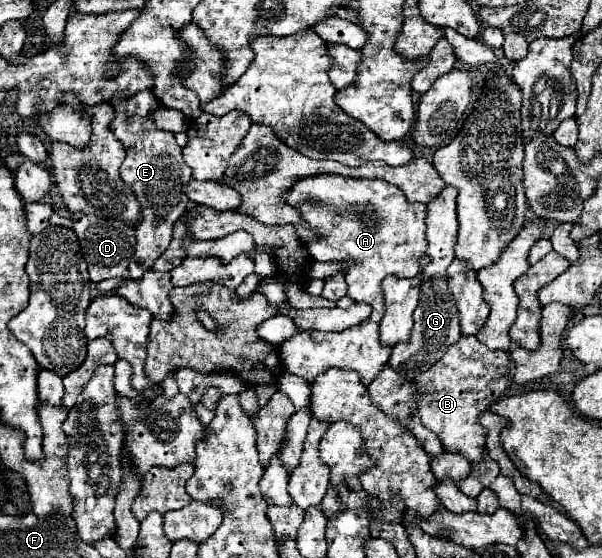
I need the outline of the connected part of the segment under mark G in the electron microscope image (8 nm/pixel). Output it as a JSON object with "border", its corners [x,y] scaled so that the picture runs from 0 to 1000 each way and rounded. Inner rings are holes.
{"border":[[[716,498],[706,502],[696,516],[696,548],[686,563],[686,591],[679,602],[679,613],[653,620],[653,634],[646,642],[646,656],[676,677],[693,677],[699,667],[709,663],[743,631],[749,616],[756,616],[766,606],[766,584],[762,584],[762,563],[756,534],[743,513],[743,498]]]}

